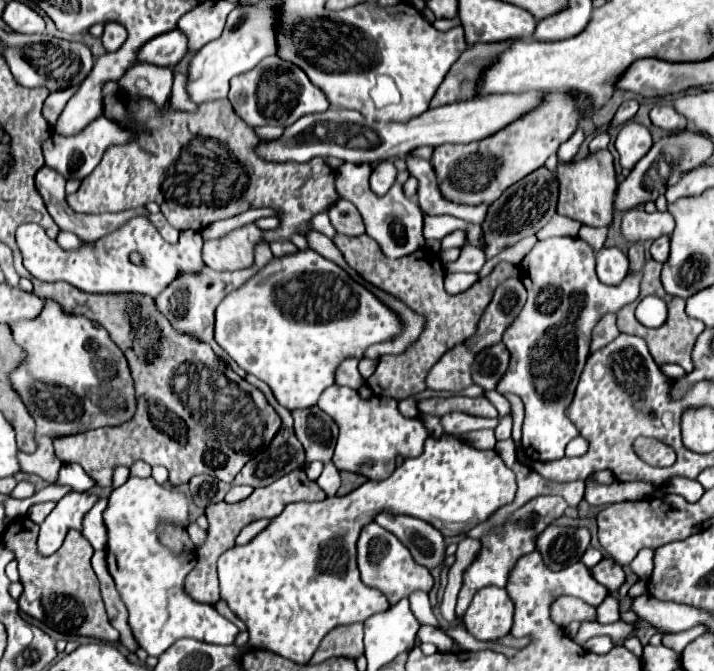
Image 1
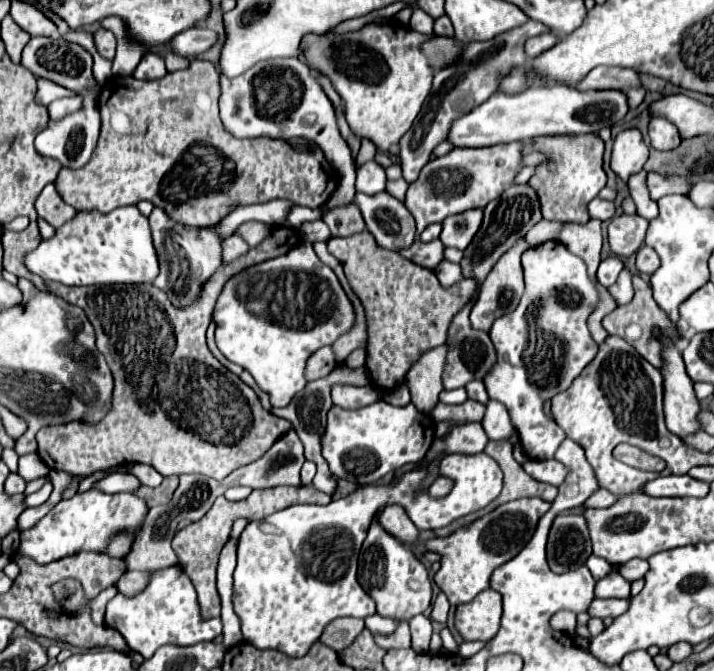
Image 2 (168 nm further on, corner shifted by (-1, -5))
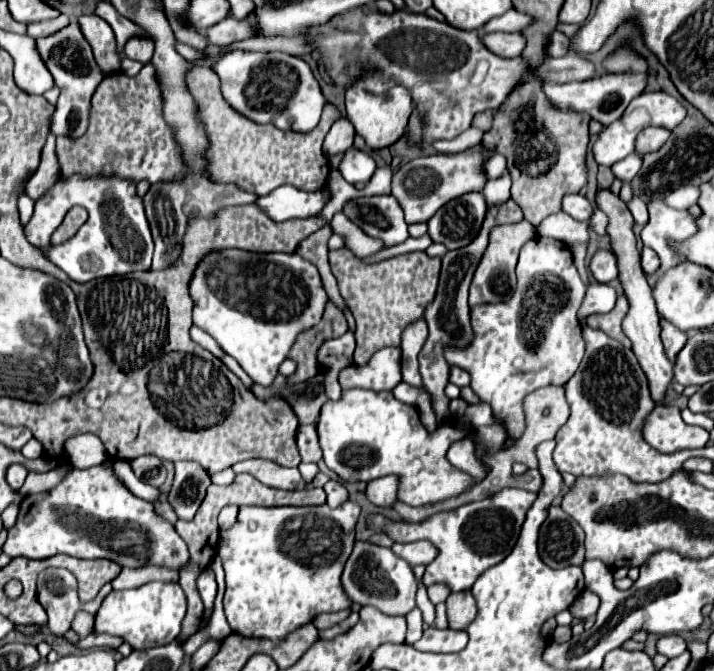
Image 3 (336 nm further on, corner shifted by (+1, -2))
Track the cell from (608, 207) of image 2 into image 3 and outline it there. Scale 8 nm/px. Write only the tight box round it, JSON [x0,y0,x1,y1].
[562,194,592,220]

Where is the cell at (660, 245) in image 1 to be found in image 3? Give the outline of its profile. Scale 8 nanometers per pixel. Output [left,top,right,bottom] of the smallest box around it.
[642,246,660,274]

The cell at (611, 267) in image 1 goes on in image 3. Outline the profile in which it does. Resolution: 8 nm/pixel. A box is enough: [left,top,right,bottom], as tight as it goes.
[588,250,616,282]

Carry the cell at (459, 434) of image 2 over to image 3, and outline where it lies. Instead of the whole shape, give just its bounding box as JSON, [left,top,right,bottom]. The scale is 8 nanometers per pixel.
[340,542,418,616]

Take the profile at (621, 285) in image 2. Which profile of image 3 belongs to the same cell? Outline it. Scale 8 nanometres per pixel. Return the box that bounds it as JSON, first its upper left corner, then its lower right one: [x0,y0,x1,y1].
[578,284,616,322]

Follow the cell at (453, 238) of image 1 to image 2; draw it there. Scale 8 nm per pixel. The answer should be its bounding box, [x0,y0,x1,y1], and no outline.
[440,209,482,249]

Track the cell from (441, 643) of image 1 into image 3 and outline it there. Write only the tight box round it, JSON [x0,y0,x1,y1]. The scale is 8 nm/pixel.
[406,608,422,644]

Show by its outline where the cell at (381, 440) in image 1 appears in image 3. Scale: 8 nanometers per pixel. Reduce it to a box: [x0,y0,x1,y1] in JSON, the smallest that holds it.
[316,388,490,506]

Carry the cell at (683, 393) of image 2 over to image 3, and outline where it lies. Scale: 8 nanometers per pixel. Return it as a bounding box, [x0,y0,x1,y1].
[596,190,674,402]

